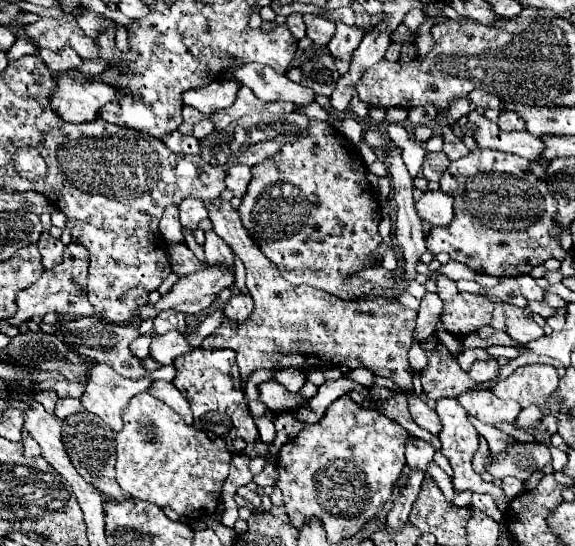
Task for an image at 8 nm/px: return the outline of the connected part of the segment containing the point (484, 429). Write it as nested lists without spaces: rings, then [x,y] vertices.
[[[469,415],[468,418],[476,430],[479,431],[480,435],[486,439],[491,454],[499,453],[507,447],[507,435],[504,432],[494,426],[480,422],[471,415]]]

